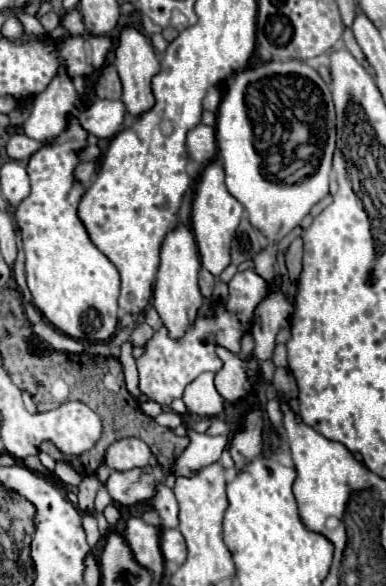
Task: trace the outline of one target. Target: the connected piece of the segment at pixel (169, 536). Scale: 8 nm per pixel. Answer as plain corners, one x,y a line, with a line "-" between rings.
163,530
161,532
161,552
163,558
171,564
181,566
187,558
187,546
185,546
185,538
181,536
179,530

